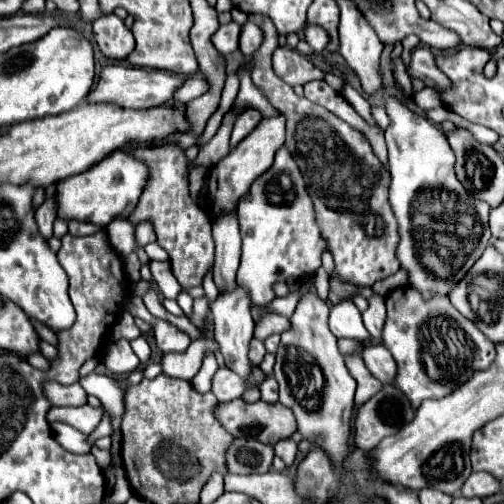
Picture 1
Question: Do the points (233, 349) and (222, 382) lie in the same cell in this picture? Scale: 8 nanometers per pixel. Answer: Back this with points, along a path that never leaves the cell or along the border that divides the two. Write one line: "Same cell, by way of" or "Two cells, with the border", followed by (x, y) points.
Two cells, with the border (225, 367), (228, 367), (229, 369), (231, 369), (231, 371), (234, 371), (237, 375), (239, 375), (240, 378), (246, 379), (253, 372), (254, 366)

